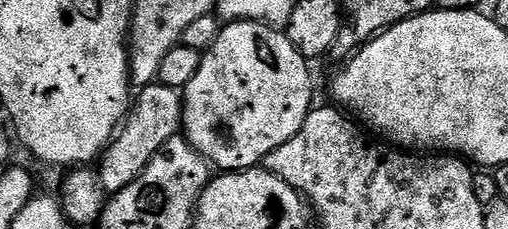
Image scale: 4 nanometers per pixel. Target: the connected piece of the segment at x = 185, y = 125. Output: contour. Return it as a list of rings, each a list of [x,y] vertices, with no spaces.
[[[233,20],[225,23],[220,29],[218,38],[209,46],[208,51],[200,58],[200,69],[194,78],[182,90],[184,98],[184,118],[182,121],[182,135],[196,152],[203,154],[209,165],[218,167],[220,170],[243,170],[245,168],[257,167],[270,154],[270,150],[278,150],[282,142],[290,142],[298,130],[302,130],[302,122],[306,122],[308,113],[314,107],[312,101],[312,72],[308,69],[309,61],[299,52],[293,44],[288,41],[287,35],[283,31],[277,30],[271,24],[259,24],[253,20]]]

